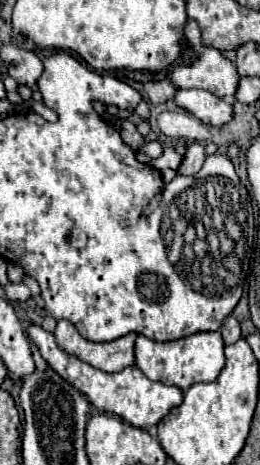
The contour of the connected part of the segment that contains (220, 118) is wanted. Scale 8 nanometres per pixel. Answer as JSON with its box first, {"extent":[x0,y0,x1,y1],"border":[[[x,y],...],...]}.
{"extent":[174,89,232,125],"border":[[[176,89],[174,105],[186,109],[206,125],[224,125],[232,119],[232,105],[204,89]]]}

